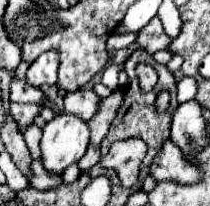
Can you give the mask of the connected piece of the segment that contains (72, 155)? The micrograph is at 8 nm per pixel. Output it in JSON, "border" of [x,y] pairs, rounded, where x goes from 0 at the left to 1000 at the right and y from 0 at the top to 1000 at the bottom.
{"border":[[[281,553],[205,621],[195,786],[233,845],[300,845],[414,728],[424,612],[348,553]]]}

